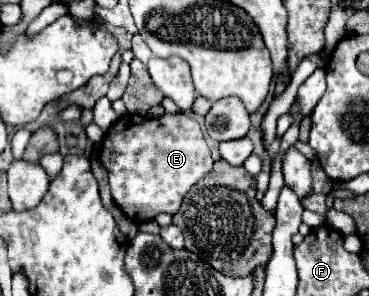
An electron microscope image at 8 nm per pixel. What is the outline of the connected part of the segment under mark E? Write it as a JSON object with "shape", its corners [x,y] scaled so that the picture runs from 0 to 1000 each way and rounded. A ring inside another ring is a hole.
{"shape":[[[450,378],[434,399],[331,392],[287,446],[266,534],[293,574],[309,682],[369,757],[412,743],[434,716],[477,723],[509,642],[580,561],[542,419],[493,378]]]}

